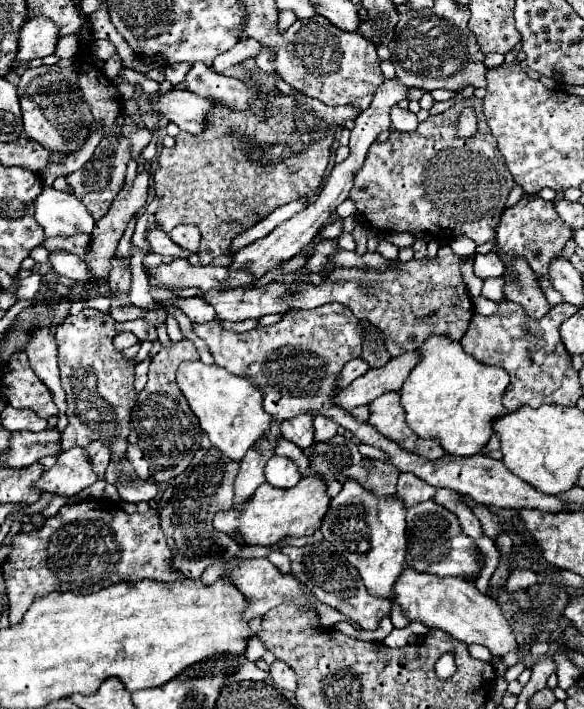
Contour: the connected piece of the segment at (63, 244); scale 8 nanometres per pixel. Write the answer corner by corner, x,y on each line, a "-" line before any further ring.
77,234
77,236
65,236
65,238
45,238
43,244
47,250
67,250
67,252
73,252
75,256
81,256
85,258
85,252
87,252
87,246
89,246
89,236
87,234

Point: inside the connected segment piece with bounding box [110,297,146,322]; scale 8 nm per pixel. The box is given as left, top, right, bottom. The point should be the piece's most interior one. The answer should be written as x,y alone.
121,313

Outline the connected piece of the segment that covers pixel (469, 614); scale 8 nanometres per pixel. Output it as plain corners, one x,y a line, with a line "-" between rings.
407,566
397,578
397,584
393,584
393,590
395,602
401,606
403,614
411,622
421,622
429,628
439,628
467,644
473,642
483,644
491,650
493,656
505,656
507,652
517,648
515,634
507,620
503,618
497,602
487,594
481,594
477,588
473,588
473,582
453,576
439,578
431,574
421,574

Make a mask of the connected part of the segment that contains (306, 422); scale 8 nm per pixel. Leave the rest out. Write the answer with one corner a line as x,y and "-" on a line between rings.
303,414
303,416
295,416
291,420
285,420
281,426
283,438
293,442
299,448
309,448
313,444
313,416
311,414

